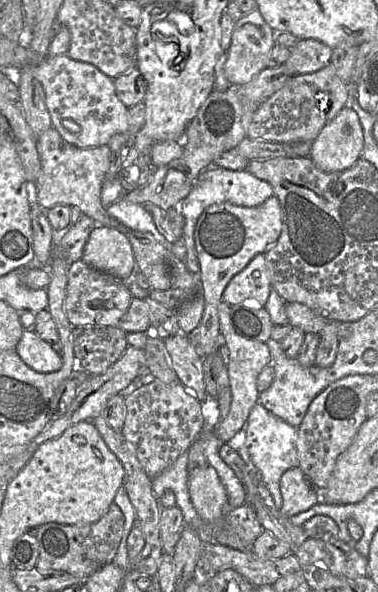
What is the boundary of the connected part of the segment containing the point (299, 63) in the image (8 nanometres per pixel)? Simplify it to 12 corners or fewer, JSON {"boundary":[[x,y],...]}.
{"boundary":[[299,40],[284,65],[292,76],[316,72],[333,49]]}

